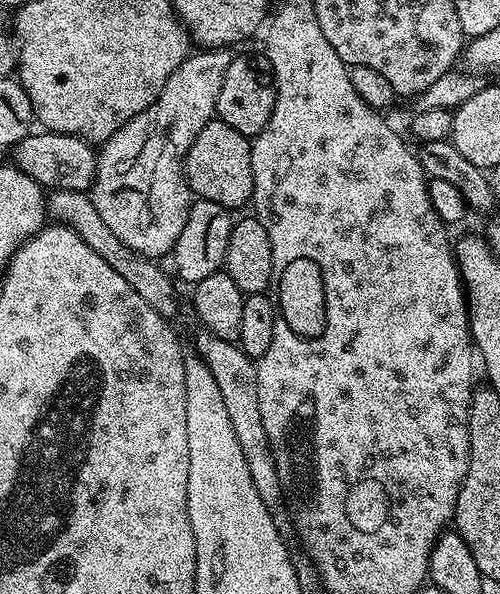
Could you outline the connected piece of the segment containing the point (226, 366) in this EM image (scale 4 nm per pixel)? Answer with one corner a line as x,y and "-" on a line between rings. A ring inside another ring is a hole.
199,332
196,336
193,350
209,368
209,372
213,372
213,380
217,380
217,388
221,388
221,400
225,400
225,412
229,412
233,432
237,432
237,442
241,444
241,452
245,452
245,462
249,464
253,486
260,493
261,500
265,500
265,508
269,508
273,524
277,524
277,532
286,535
292,529
291,514
283,499
281,482
277,480
277,466
273,464
269,436
265,436
265,424
261,421
261,403
257,400
256,363
238,344
226,342
206,332

